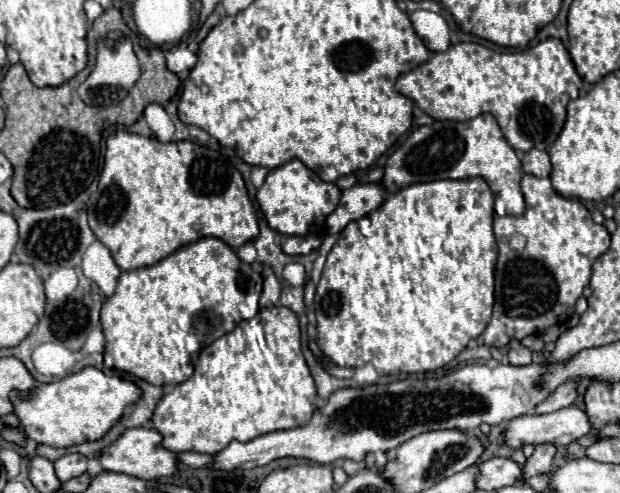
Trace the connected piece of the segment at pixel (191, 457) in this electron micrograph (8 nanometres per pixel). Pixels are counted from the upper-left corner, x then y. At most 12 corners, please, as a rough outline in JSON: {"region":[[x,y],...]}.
{"region":[[181,452],[177,460],[191,468],[203,468],[213,458],[197,452]]}

